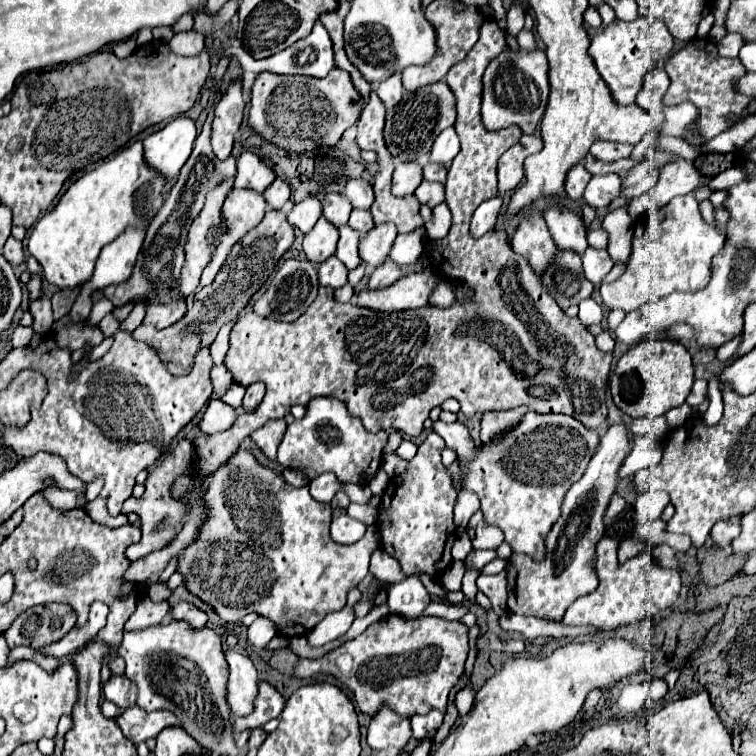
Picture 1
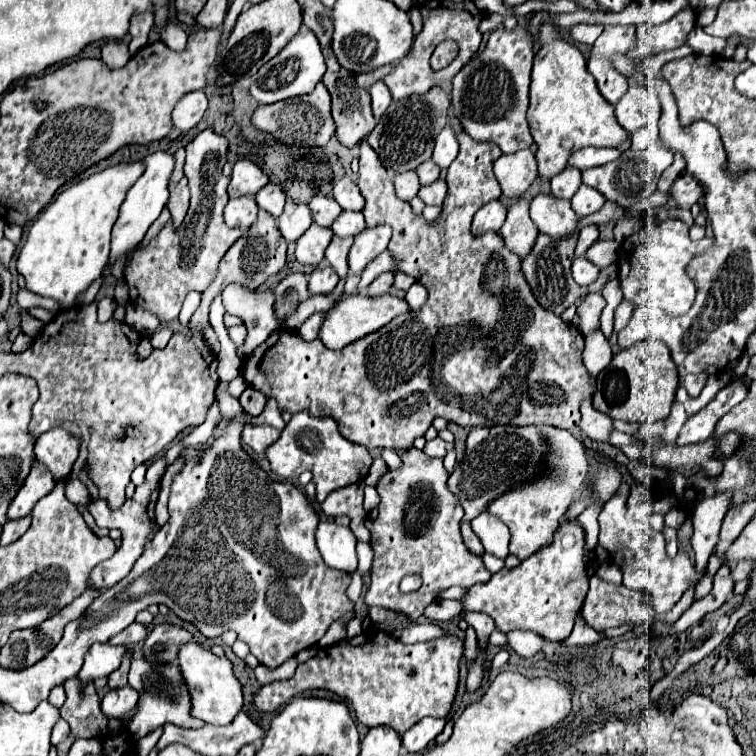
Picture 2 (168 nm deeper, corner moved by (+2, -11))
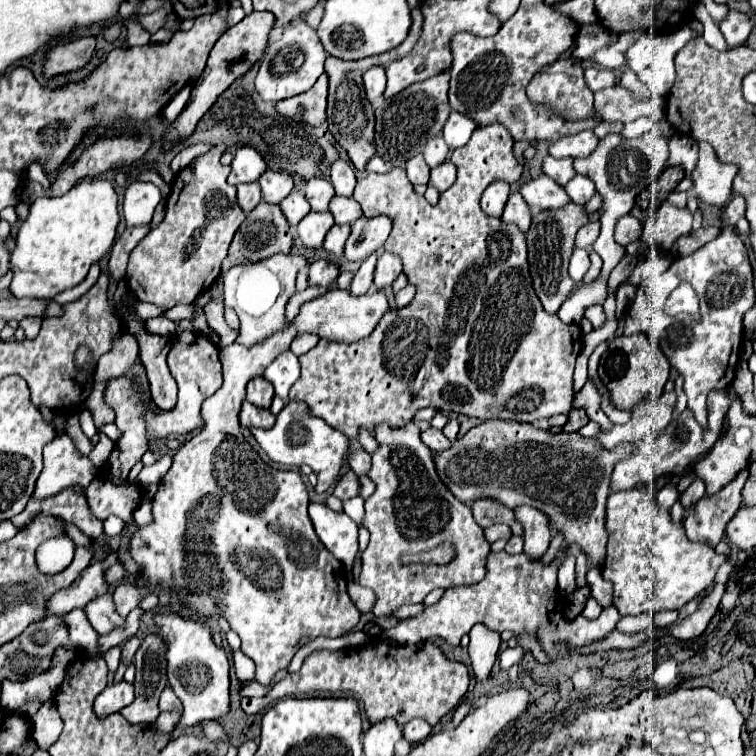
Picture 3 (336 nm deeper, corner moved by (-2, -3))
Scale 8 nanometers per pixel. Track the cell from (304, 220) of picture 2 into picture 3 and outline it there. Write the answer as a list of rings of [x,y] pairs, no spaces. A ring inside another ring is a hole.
[[[291,191],[279,205],[281,205],[293,231],[297,229],[297,223],[311,211],[311,207],[309,207],[309,203],[301,191]]]

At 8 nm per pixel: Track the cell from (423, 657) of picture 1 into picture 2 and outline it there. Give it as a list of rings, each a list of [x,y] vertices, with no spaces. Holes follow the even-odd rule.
[[[375,629],[355,639],[321,649],[315,657],[301,663],[291,679],[263,685],[255,695],[255,705],[261,711],[277,711],[307,689],[327,689],[347,699],[365,727],[389,725],[403,735],[427,715],[449,715],[457,693],[461,655],[463,641],[457,635],[407,645],[393,635]]]

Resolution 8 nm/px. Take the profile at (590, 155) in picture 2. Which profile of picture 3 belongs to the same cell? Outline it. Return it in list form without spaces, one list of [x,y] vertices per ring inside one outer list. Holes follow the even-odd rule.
[[[581,131],[577,135],[565,135],[549,145],[549,155],[553,157],[583,157],[597,147],[599,139],[593,131]]]

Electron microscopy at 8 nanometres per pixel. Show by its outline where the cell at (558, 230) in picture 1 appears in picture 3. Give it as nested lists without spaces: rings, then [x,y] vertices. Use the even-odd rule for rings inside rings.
[[[539,175],[519,185],[519,193],[527,201],[533,213],[543,209],[559,209],[569,203],[569,197],[563,187],[559,187],[551,177]]]

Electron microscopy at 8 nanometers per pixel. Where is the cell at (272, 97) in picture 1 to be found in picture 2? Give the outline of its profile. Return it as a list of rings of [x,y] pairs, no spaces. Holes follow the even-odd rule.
[[[319,83],[315,87],[313,93],[301,97],[301,99],[289,99],[289,101],[277,101],[271,105],[261,105],[253,111],[251,115],[251,125],[257,131],[269,133],[273,135],[277,141],[285,143],[285,145],[321,145],[319,143],[319,135],[327,135],[327,143],[329,139],[335,135],[335,121],[331,117],[331,95],[327,91],[327,87],[323,83]]]

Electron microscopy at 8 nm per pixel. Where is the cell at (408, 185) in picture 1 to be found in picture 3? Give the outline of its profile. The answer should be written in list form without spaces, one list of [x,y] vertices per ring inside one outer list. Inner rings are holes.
[[[415,155],[413,159],[409,159],[407,161],[407,177],[409,177],[409,181],[413,183],[413,185],[417,185],[417,183],[423,183],[423,185],[427,185],[429,183],[429,165],[425,163],[425,159],[423,159],[423,155]]]

